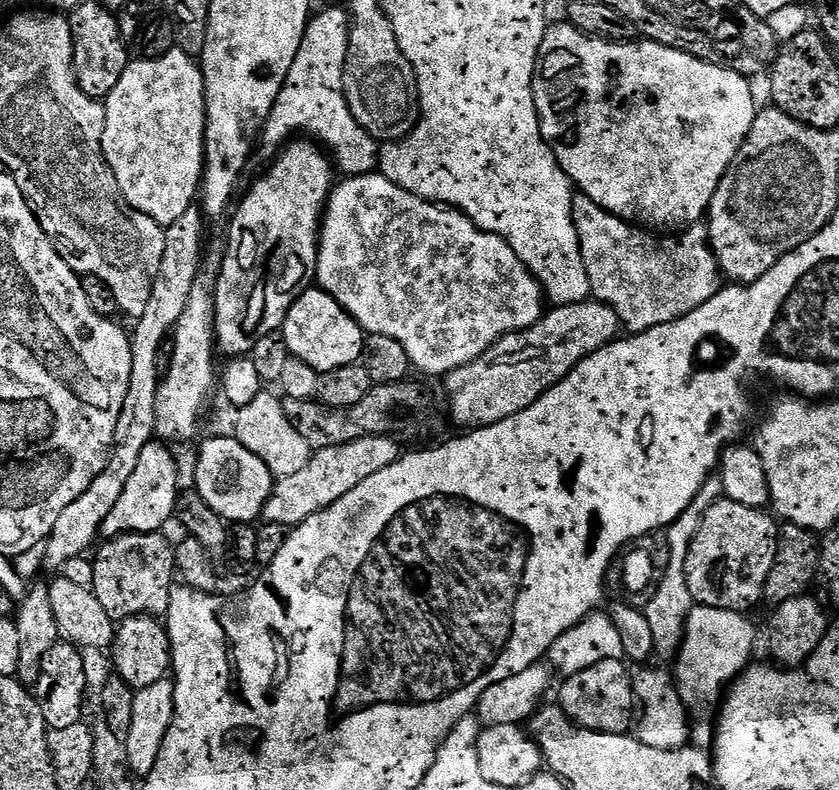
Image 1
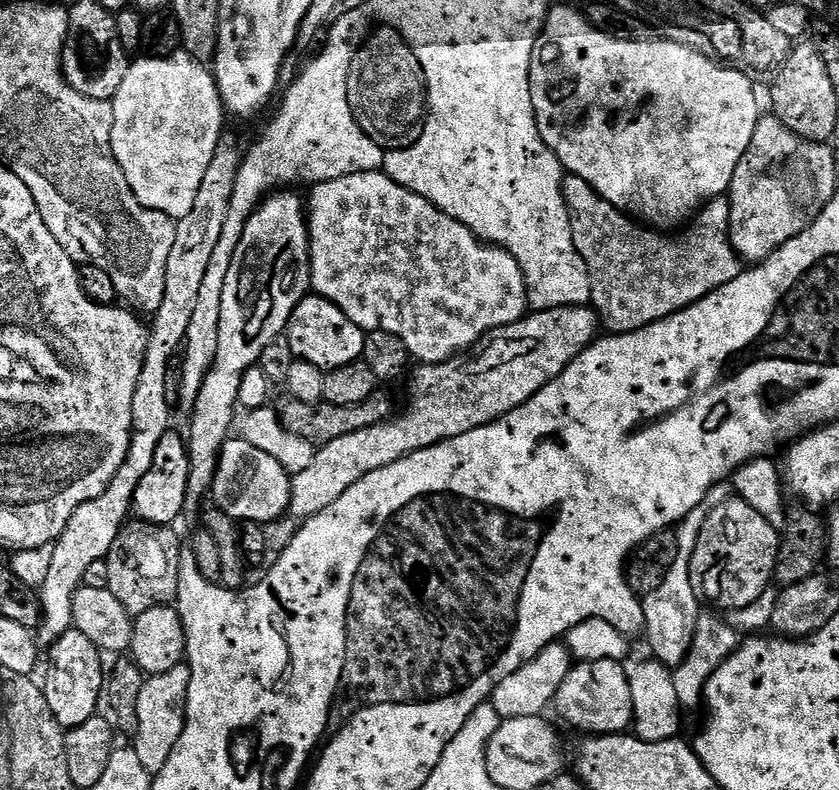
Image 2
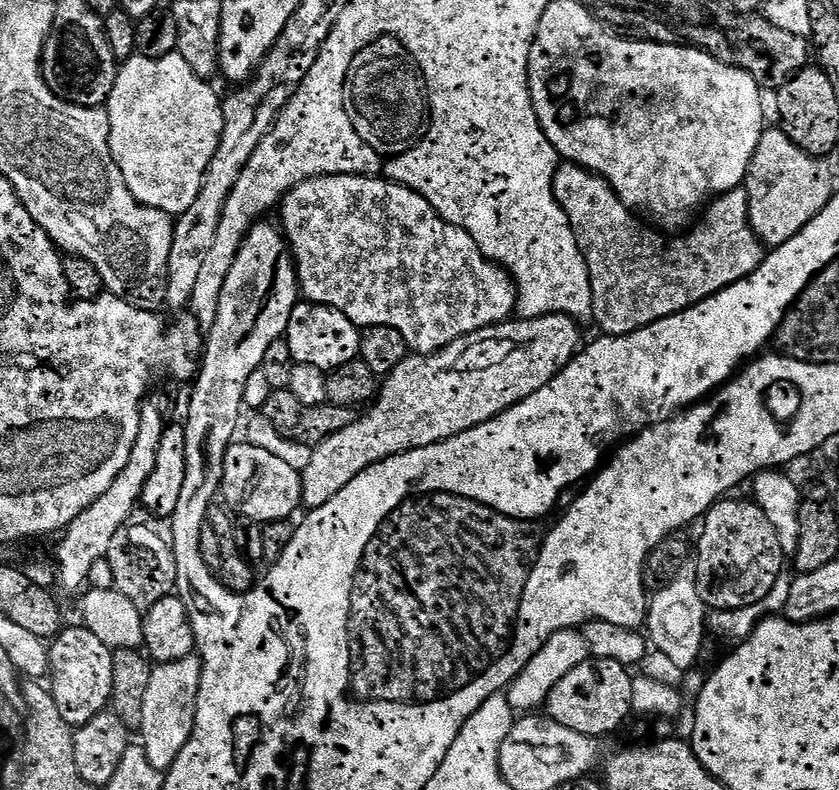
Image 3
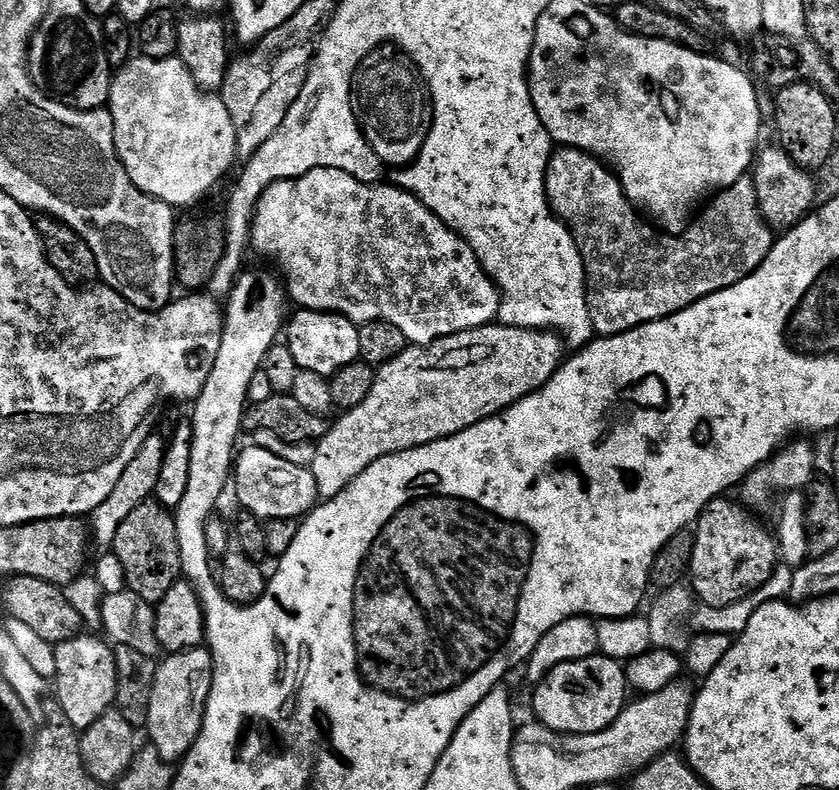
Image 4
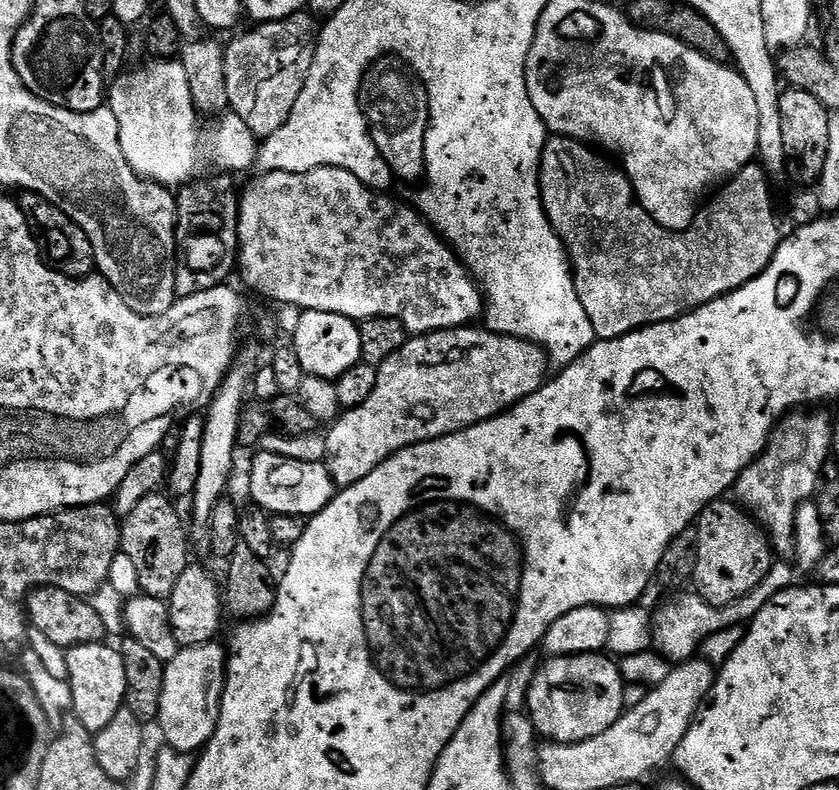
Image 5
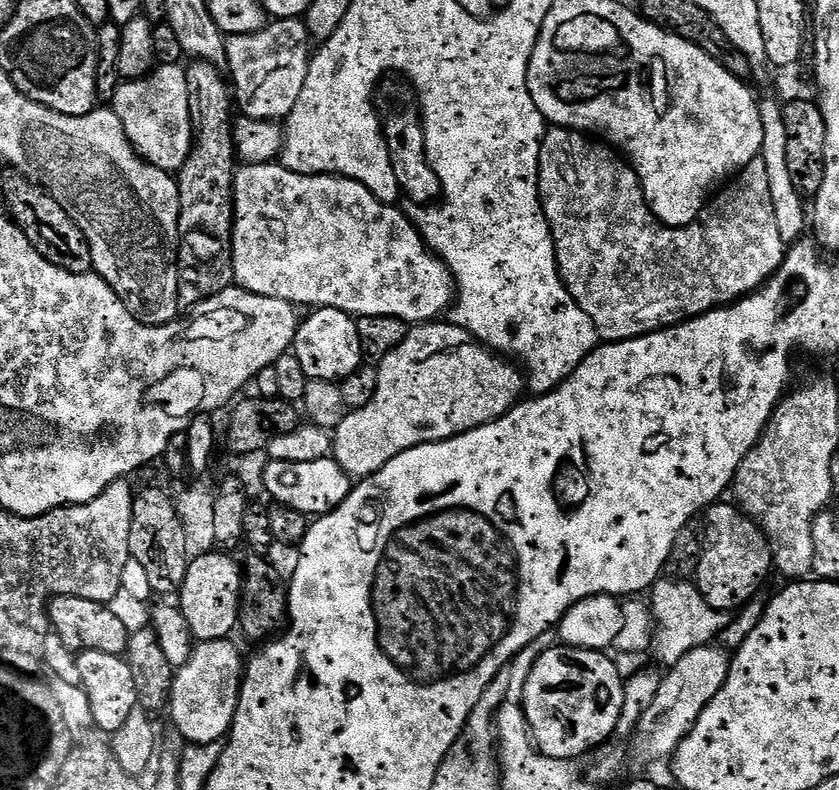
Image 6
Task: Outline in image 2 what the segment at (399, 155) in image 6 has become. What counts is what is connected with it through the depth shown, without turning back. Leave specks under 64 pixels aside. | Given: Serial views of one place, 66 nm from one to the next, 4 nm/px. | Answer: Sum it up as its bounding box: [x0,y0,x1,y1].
[348,26,426,148]

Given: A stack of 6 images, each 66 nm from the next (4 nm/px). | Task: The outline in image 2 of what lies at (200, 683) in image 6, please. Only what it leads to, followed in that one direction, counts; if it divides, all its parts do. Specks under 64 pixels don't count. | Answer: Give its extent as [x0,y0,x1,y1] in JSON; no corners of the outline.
[134,663,190,773]

